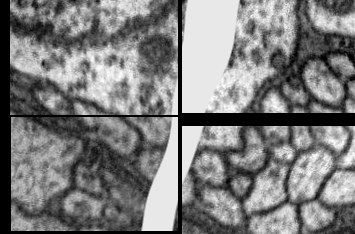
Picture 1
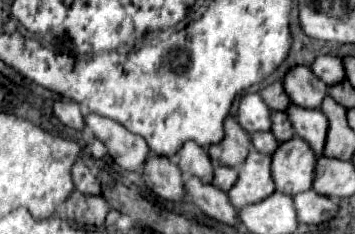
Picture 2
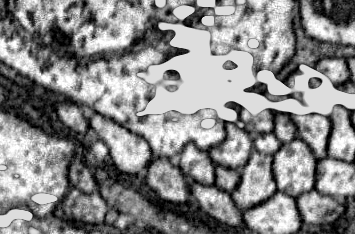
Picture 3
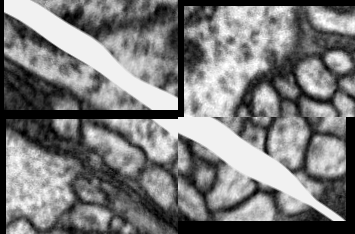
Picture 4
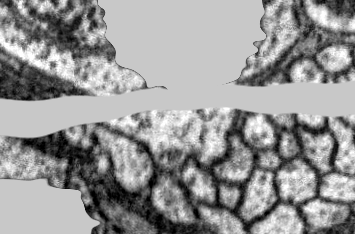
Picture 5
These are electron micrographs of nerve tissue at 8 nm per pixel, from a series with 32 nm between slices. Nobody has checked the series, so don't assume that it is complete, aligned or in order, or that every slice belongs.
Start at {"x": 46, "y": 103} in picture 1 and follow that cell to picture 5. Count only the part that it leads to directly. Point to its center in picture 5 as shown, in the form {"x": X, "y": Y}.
{"x": 74, "y": 132}

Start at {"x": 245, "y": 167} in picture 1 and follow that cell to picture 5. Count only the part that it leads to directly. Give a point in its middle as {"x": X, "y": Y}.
{"x": 238, "y": 170}

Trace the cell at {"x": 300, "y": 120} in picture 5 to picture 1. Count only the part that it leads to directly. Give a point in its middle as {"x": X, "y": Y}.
{"x": 318, "y": 78}

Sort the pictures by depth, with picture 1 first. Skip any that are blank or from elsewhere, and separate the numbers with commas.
1, 4, 2, 3, 5

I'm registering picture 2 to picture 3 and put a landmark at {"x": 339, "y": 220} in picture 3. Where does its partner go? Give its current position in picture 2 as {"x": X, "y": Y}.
{"x": 339, "y": 220}

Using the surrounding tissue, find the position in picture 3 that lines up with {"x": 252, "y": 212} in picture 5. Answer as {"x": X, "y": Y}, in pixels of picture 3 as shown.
{"x": 251, "y": 199}

